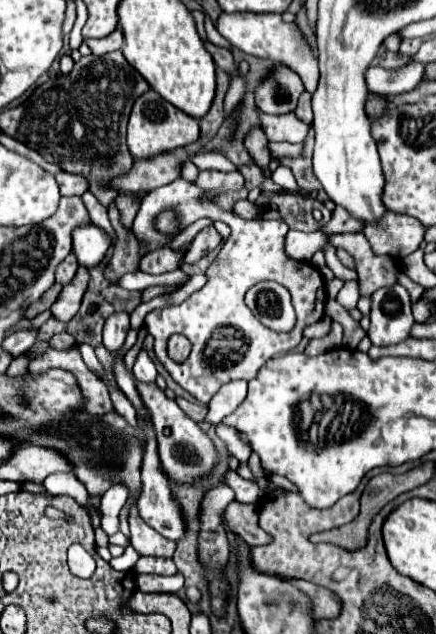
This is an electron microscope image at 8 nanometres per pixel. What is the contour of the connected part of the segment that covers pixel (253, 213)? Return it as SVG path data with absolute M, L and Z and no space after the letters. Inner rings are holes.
M238 201L234 205L234 213L242 215L244 219L260 219L262 217L262 209L250 201Z

